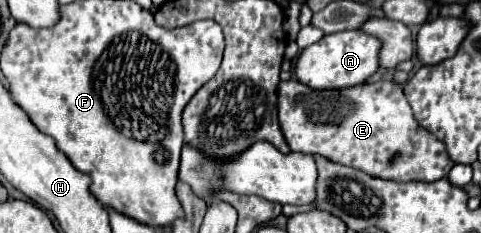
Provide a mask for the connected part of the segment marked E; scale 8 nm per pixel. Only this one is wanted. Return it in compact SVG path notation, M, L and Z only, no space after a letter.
M297 80L279 82L277 110L281 132L293 152L321 154L367 174L395 180L433 182L449 174L453 162L443 144L419 128L403 88L395 82L365 82L341 90L311 90Z

